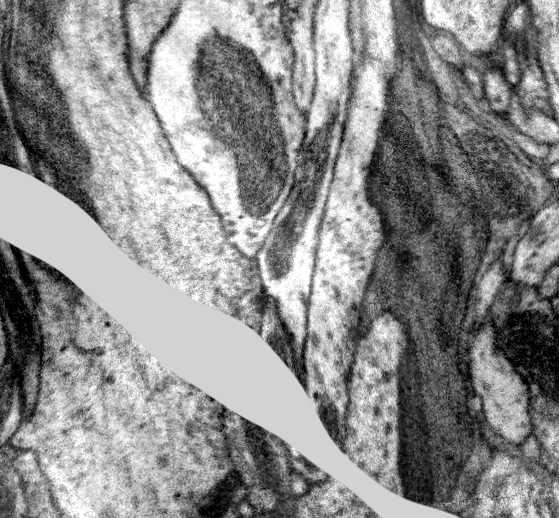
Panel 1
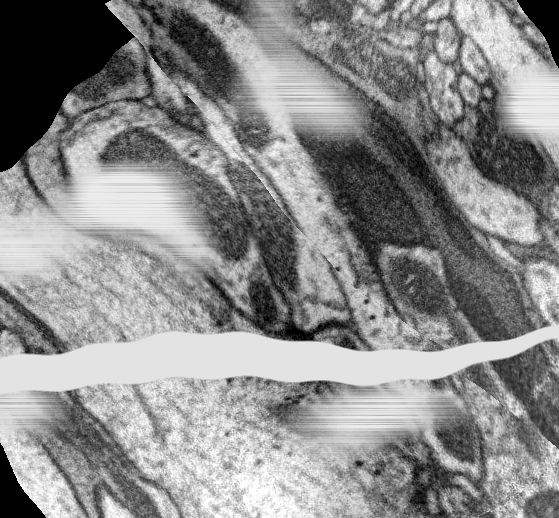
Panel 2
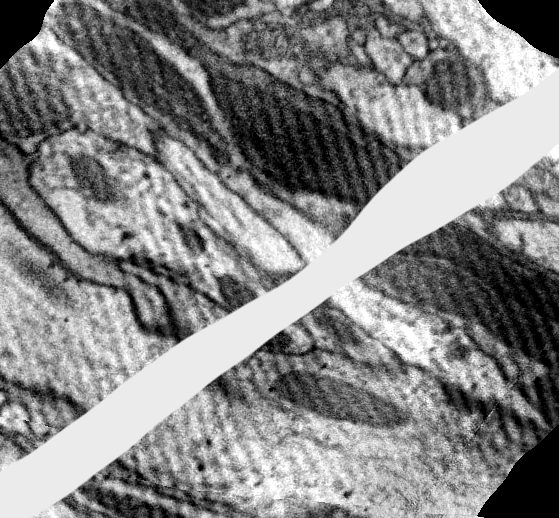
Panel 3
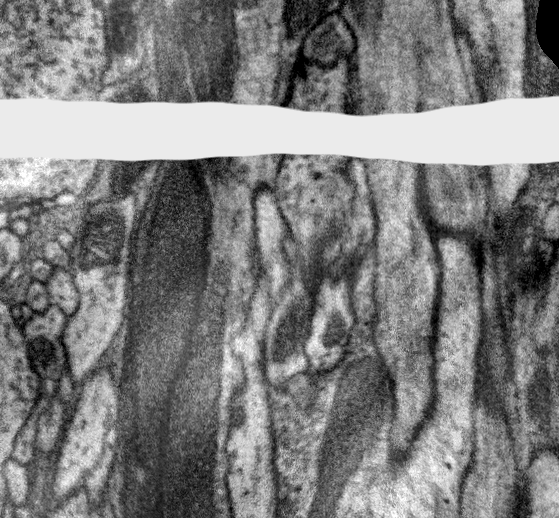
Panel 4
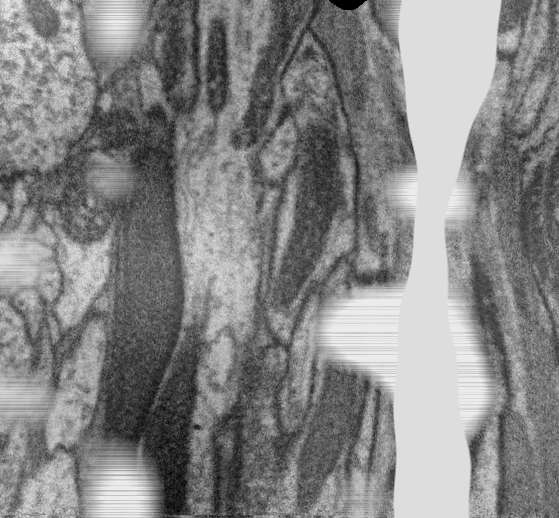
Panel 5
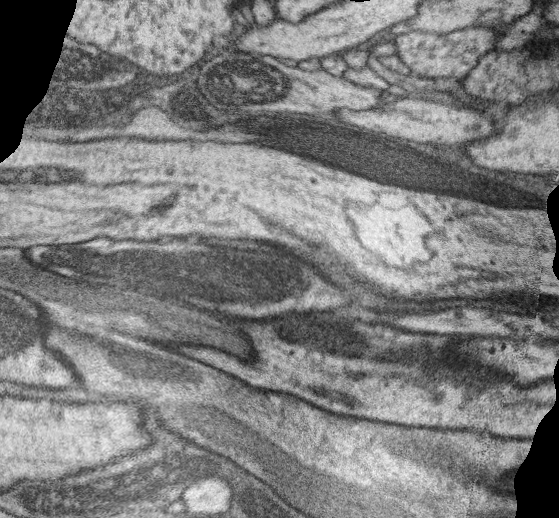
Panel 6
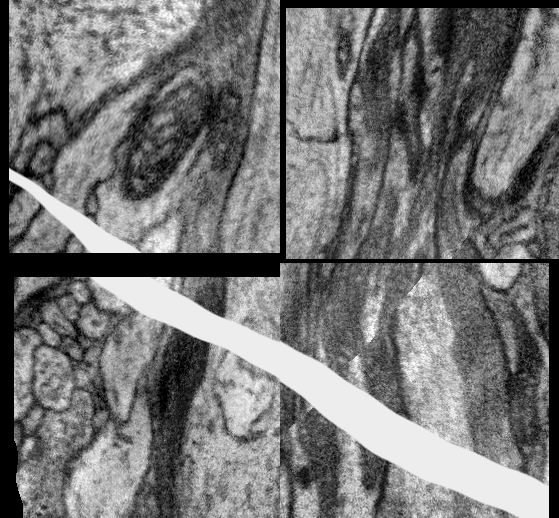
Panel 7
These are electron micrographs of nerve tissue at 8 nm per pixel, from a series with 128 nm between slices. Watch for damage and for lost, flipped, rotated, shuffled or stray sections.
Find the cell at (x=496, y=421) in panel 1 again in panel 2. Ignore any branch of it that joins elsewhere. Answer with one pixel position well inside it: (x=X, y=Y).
(x=489, y=206)

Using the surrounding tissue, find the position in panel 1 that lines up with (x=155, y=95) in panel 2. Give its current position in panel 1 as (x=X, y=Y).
(x=292, y=20)

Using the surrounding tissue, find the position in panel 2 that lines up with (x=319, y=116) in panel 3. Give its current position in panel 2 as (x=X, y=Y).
(x=375, y=142)

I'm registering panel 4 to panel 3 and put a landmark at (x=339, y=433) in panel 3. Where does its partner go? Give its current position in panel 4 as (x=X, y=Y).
(x=391, y=425)

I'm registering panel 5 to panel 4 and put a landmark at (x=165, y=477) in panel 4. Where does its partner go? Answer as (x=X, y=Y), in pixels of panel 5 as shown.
(x=140, y=443)

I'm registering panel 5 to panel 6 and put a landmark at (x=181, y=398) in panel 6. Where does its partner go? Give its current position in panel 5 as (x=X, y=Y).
(x=475, y=184)

